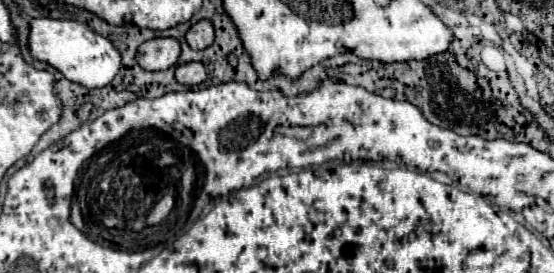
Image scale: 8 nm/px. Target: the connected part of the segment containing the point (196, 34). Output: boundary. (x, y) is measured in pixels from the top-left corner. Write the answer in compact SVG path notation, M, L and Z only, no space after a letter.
M206 19L204 21L198 21L196 25L190 27L190 31L186 33L186 41L192 49L206 49L212 45L214 41L214 27L212 23L208 23Z

